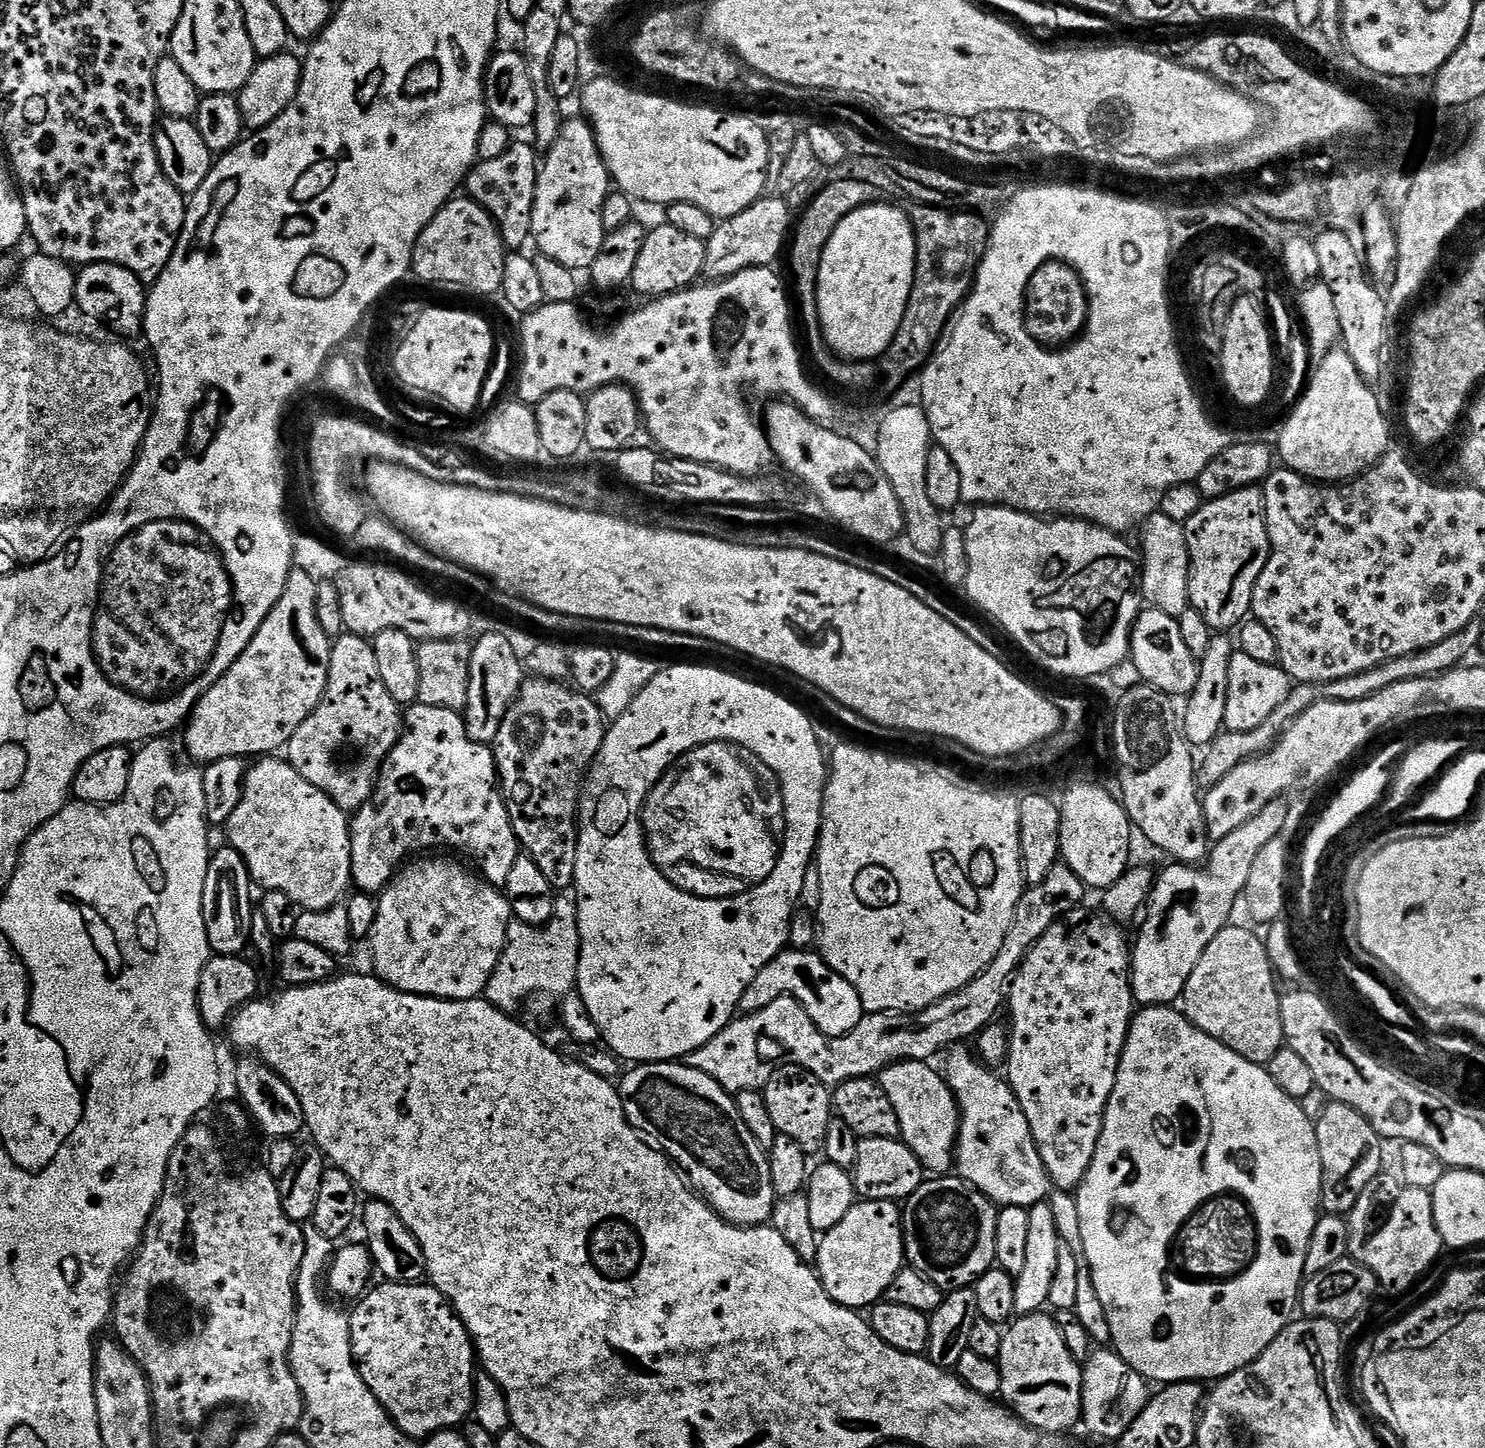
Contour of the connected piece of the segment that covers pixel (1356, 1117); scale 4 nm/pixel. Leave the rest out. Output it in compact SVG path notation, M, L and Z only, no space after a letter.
M1336 1101L1325 1105L1315 1126L1319 1158L1322 1159L1321 1209L1327 1215L1346 1216L1352 1212L1366 1186L1383 1171L1382 1138L1362 1114Z

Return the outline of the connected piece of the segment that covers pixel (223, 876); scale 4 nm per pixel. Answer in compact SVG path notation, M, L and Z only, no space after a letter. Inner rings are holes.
M231 846L217 847L213 851L208 869L206 870L206 890L202 894L202 910L206 918L206 934L210 938L210 946L213 953L221 956L239 956L249 947L251 938L251 916L254 911L254 900L252 904L252 888L254 881L248 872L248 863Z

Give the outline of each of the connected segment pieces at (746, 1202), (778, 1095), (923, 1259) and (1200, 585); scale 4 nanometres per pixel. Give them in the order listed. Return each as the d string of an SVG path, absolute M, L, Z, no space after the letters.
M687 1062L637 1064L629 1069L629 1072L627 1069L623 1073L618 1087L626 1118L636 1131L655 1141L683 1169L689 1185L723 1220L739 1228L767 1225L778 1199L770 1174L769 1153L754 1138L754 1134L750 1134L746 1122L742 1122L733 1093L714 1082L710 1074L694 1070Z
M786 1064L772 1075L770 1082L763 1088L766 1110L774 1118L774 1126L779 1135L794 1138L798 1146L809 1154L818 1153L827 1142L827 1130L834 1119L834 1105L829 1085L824 1084L805 1068Z
M940 1174L925 1179L914 1190L914 1194L903 1201L904 1218L904 1255L911 1267L917 1268L930 1282L940 1288L951 1290L975 1285L982 1274L986 1274L996 1264L994 1238L996 1237L996 1214L998 1208L987 1200L967 1180L961 1180L956 1174Z
M1260 486L1236 489L1232 493L1227 493L1224 497L1220 497L1217 500L1209 500L1201 503L1198 514L1194 514L1189 520L1184 521L1183 526L1184 533L1186 534L1188 557L1190 558L1190 607L1198 610L1198 614L1202 614L1202 618L1206 618L1208 625L1217 633L1227 633L1229 630L1235 629L1237 626L1243 624L1245 620L1249 619L1252 611L1252 599L1254 598L1254 586L1266 566L1268 555L1272 553L1270 538L1266 530L1266 518L1264 517L1264 489Z

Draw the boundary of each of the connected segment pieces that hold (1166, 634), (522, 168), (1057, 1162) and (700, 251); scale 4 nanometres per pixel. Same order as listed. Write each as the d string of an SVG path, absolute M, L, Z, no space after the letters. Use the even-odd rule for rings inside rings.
M1145 607L1132 627L1130 642L1130 664L1136 667L1139 679L1150 688L1165 692L1169 698L1186 698L1198 686L1198 658L1190 654L1186 642L1182 639L1182 630L1178 630L1176 617L1162 614L1162 610Z
M531 143L528 144L509 144L506 154L498 154L498 158L480 160L466 177L467 195L490 213L492 221L500 229L500 239L504 241L504 247L508 250L523 249L520 247L527 240L529 243L533 239L532 215L540 169L538 156L536 160L537 149Z
M1107 914L1101 920L1090 922L1090 926L1084 926L1082 930L1076 930L1072 936L1060 934L1058 919L1055 920L1050 926L1050 930L1046 930L1046 934L1042 934L1042 938L1038 938L1038 942L1028 951L1026 958L1020 963L1020 969L1016 971L1016 977L1012 979L1012 987L1009 988L1006 997L1006 1012L1012 1015L1008 1038L1008 1058L1006 1061L1008 1072L1006 1071L1006 1079L1022 1106L1022 1114L1026 1114L1026 1122L1030 1122L1030 1130L1034 1134L1038 1154L1046 1166L1048 1176L1052 1180L1053 1189L1069 1194L1075 1193L1080 1183L1086 1178L1086 1170L1090 1170L1090 1162L1094 1158L1094 1150L1098 1146L1098 1138L1102 1130L1104 1111L1108 1105L1110 1094L1114 1090L1122 1050L1126 1046L1126 1038L1132 1025L1132 1018L1138 1008L1136 1000L1132 997L1130 940L1124 937L1123 931L1125 932L1125 929Z
M661 224L661 228L652 228L647 233L630 281L631 287L636 287L644 298L659 298L672 292L682 292L685 288L695 285L706 272L707 243L678 230L672 224Z

